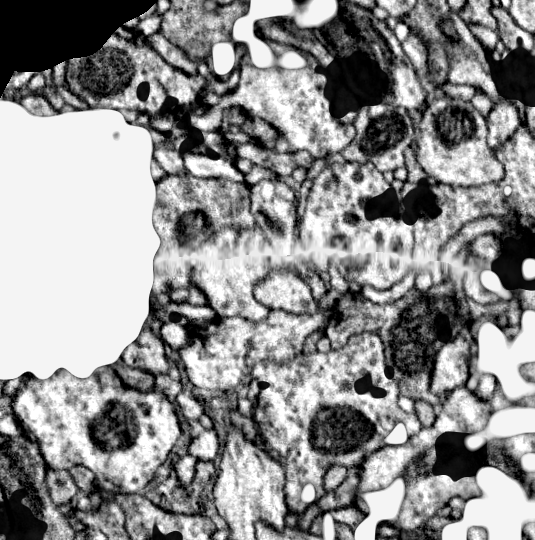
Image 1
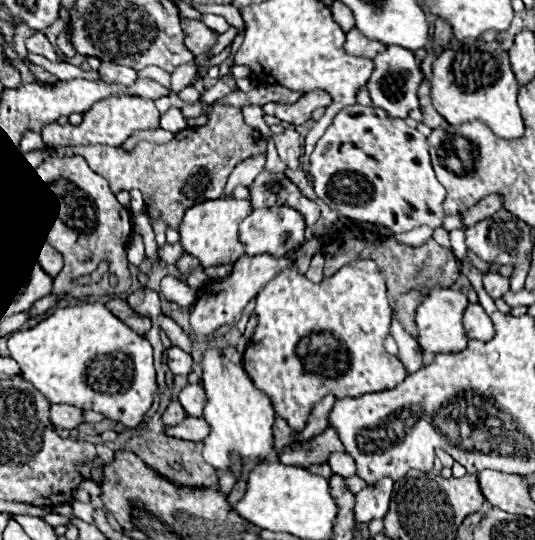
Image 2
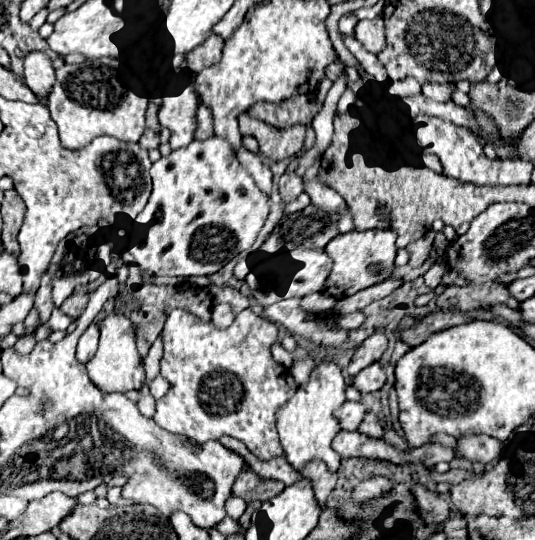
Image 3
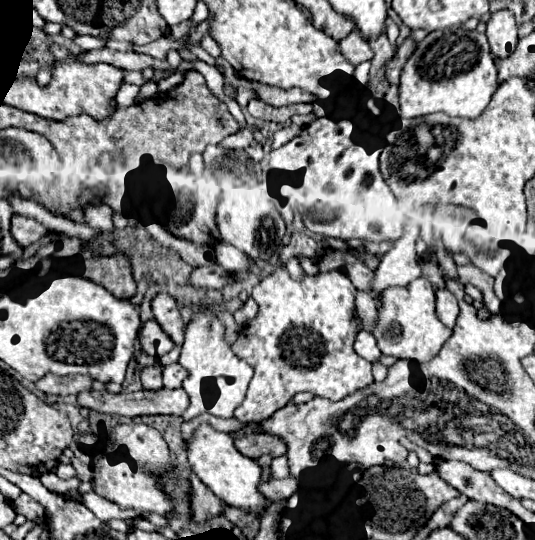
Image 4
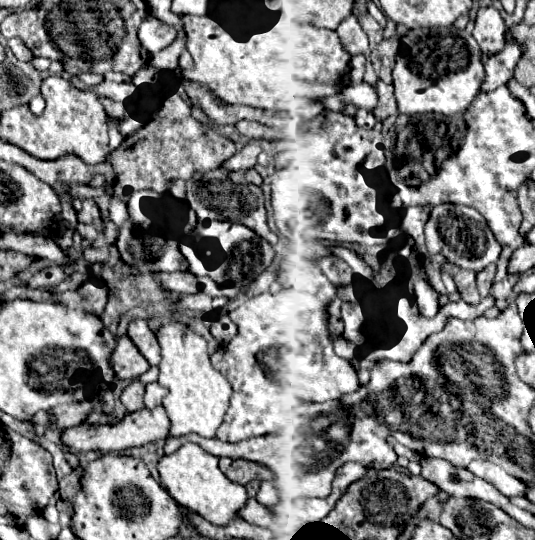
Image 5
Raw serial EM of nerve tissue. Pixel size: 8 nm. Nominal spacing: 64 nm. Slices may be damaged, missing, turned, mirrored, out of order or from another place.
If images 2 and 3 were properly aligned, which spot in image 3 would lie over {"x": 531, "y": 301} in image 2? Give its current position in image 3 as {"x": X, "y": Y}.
{"x": 42, "y": 322}

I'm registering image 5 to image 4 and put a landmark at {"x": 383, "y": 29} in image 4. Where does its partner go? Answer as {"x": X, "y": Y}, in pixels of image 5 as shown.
{"x": 374, "y": 21}

